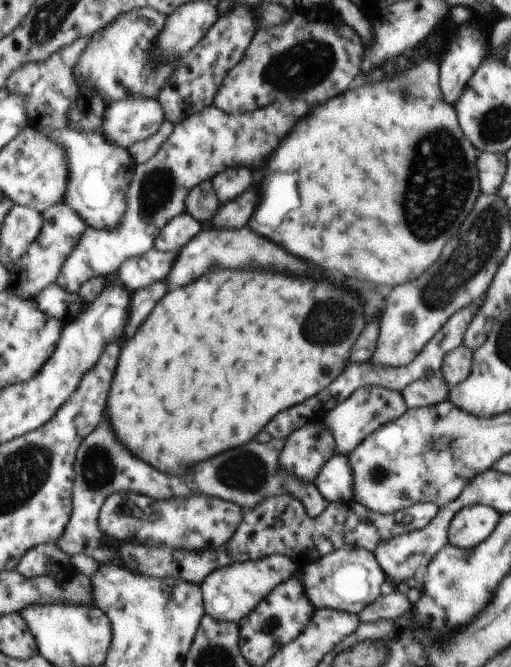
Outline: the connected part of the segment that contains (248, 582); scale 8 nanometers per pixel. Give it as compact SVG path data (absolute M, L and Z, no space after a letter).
M270 555L258 560L237 562L214 572L203 581L203 595L208 615L216 620L230 621L238 624L248 613L266 598L276 585L290 580L300 567L289 556Z

